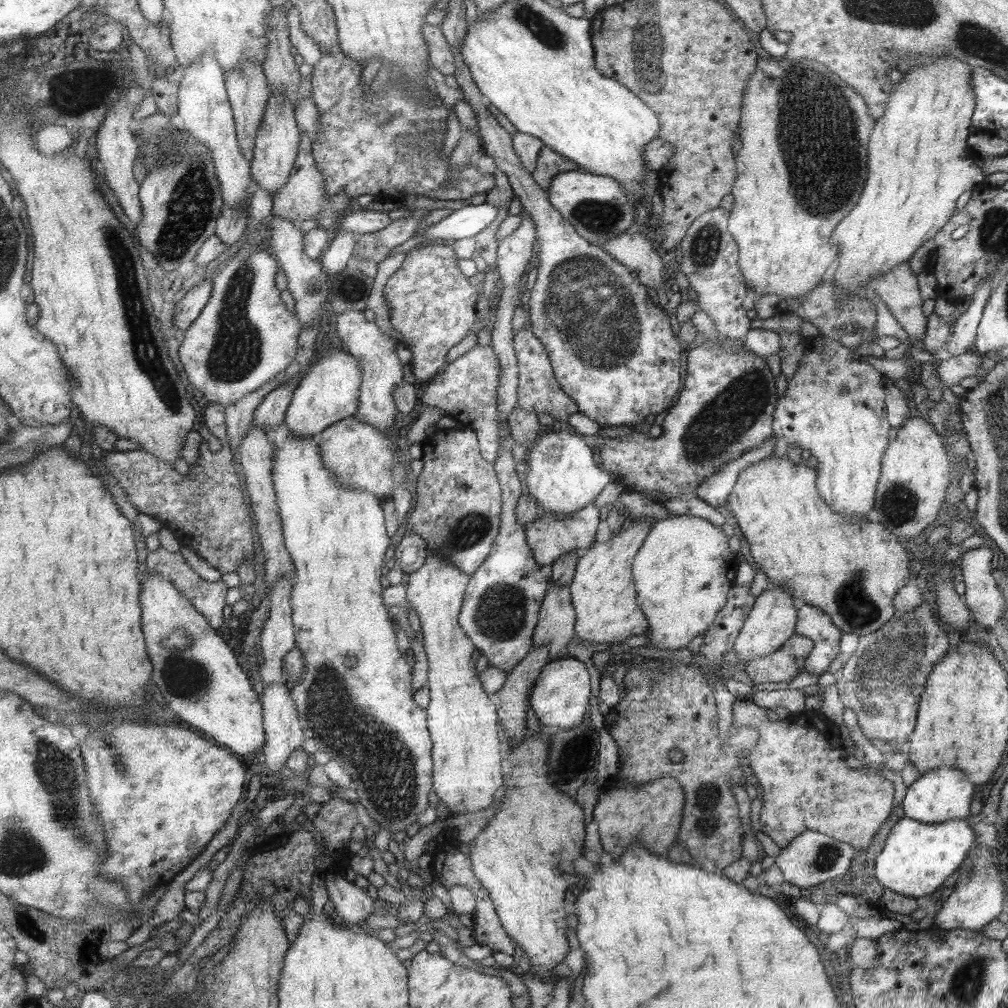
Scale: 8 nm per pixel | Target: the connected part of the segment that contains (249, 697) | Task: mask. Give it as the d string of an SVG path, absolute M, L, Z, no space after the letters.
M147 568L142 572L144 574L144 580L143 584L141 584L140 594L140 625L145 628L145 646L149 646L149 658L153 658L153 684L159 688L159 692L161 692L161 696L165 698L165 702L167 702L169 709L177 714L181 720L184 720L187 724L191 724L196 732L201 732L204 736L209 737L211 742L214 742L218 746L225 746L225 749L227 751L232 751L233 754L239 756L255 756L255 754L264 746L265 741L262 707L259 706L257 692L253 692L253 688L251 688L247 676L243 674L243 670L241 670L239 664L235 662L233 652L231 652L231 650L225 646L225 642L213 632L213 628L207 624L205 616L201 616L201 614L189 604L189 600L187 600L181 592L177 592L177 590L173 588L173 584L171 584L169 580L163 580L159 574L153 574L153 572L149 572Z

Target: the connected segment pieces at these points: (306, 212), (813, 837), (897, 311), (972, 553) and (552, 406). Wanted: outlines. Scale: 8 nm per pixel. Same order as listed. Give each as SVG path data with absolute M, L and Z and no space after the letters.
M300 135L299 154L296 158L296 164L292 170L292 176L281 185L279 193L272 196L272 217L280 217L285 220L292 220L297 226L299 222L307 220L317 221L318 227L328 231L331 224L337 222L347 208L347 196L345 191L341 191L341 196L325 196L323 194L323 175L316 169L315 159L312 157L311 142L309 137Z
M805 831L779 851L773 862L781 870L785 882L799 888L809 888L829 879L835 880L845 874L854 853L855 850L849 843L835 841L817 831Z
M908 262L889 270L888 274L873 277L869 286L907 337L913 342L921 340L927 330L927 318L923 316L917 282Z
M981 545L961 554L958 565L964 582L962 599L973 612L971 618L981 624L987 633L991 632L990 629L1005 609L1005 600L991 576L991 557L991 548Z
M522 328L512 337L512 348L518 363L519 374L516 404L527 412L533 411L537 416L547 412L555 420L567 421L569 415L576 413L579 407L568 394L561 390L560 383L557 382L555 372L552 370L551 360L540 340L531 331Z

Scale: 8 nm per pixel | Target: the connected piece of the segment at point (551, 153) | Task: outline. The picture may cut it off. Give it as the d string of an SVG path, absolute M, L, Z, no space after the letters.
M542 145L537 154L536 165L531 175L541 188L547 192L549 182L557 174L577 170L576 162L571 162L564 155L557 154L556 151Z

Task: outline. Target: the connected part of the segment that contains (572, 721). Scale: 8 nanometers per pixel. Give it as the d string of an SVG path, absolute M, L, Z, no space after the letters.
M573 656L549 660L541 669L536 686L533 686L531 704L531 709L542 728L569 730L580 725L589 706L589 674L585 670L585 664Z

